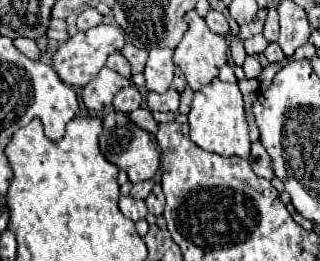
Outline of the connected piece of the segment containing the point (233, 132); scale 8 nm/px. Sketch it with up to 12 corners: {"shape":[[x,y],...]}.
{"shape":[[237,84],[195,92],[191,140],[219,156],[249,158]]}

